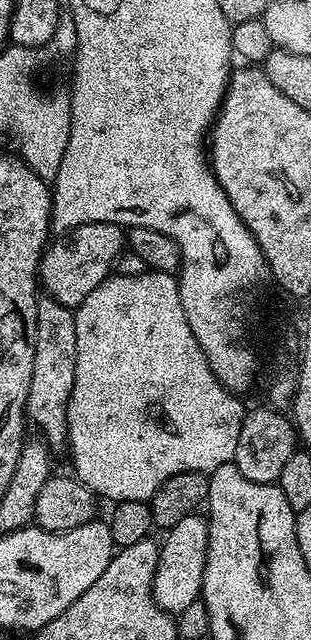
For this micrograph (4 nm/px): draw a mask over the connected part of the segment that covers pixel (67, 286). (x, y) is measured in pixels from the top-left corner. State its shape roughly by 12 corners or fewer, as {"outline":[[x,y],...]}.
{"outline":[[104,218],[57,235],[40,258],[47,295],[75,310],[108,279],[126,232]]}

